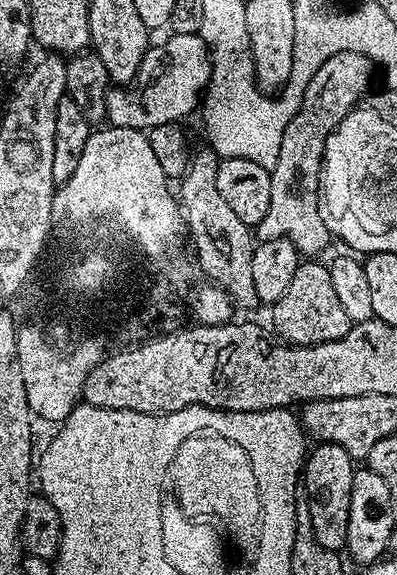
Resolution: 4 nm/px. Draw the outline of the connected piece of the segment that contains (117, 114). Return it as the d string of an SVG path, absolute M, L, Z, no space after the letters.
M169 34L169 39L161 47L149 46L148 52L144 54L142 65L138 69L136 78L131 85L116 85L108 92L106 109L108 113L107 122L113 127L129 127L138 129L145 133L153 131L158 125L167 123L179 124L192 110L199 108L202 96L208 90L208 84L212 81L212 56L208 44L204 38L198 35Z

